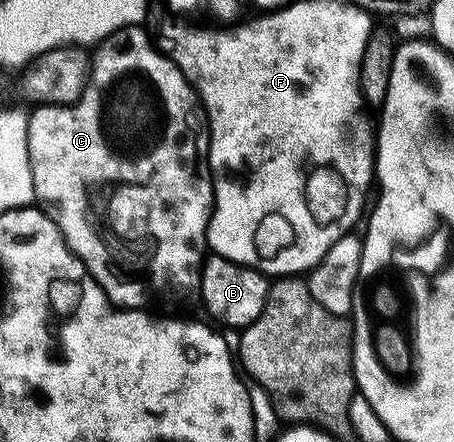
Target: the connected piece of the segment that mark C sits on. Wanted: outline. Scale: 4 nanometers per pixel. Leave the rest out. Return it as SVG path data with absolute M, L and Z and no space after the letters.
M127 25L125 29L114 31L105 41L99 42L98 48L95 50L97 53L94 53L94 64L88 76L88 86L84 89L84 94L81 95L73 105L41 104L39 106L40 110L36 113L36 117L34 113L34 124L28 131L28 154L30 155L30 167L32 168L34 191L36 192L35 200L39 202L44 212L48 214L48 218L59 227L65 243L72 248L72 252L75 253L76 258L88 268L89 275L100 284L104 294L107 296L112 293L112 296L110 296L108 300L110 301L116 297L116 300L112 304L129 311L140 311L145 307L152 307L148 305L188 305L192 300L197 300L197 298L200 297L200 271L204 268L204 262L206 260L206 250L208 249L208 220L212 218L212 203L214 200L212 196L212 168L208 166L207 144L202 143L202 132L204 127L201 120L199 123L198 115L194 109L194 107L196 108L195 96L193 94L190 94L191 96L180 95L178 97L174 95L160 95L160 63L163 63L164 59L160 50L156 48L153 38L149 36L149 34L147 37L142 30L143 28L141 28L140 25Z

